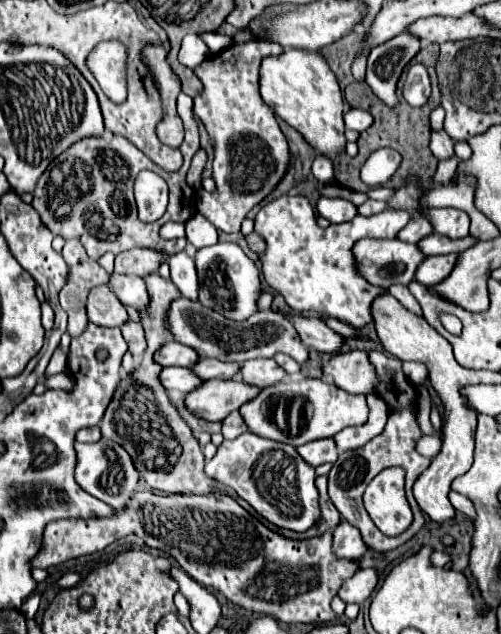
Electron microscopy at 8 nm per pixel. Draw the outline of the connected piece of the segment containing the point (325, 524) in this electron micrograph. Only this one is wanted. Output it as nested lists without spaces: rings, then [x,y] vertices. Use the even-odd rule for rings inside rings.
[[[318,477],[318,479],[316,479],[316,487],[318,487],[318,491],[320,491],[322,517],[320,517],[318,525],[314,525],[314,529],[310,529],[308,533],[304,533],[302,537],[312,537],[312,535],[320,537],[322,533],[336,529],[338,523],[340,523],[340,513],[338,513],[338,509],[332,505],[332,501],[330,501],[330,497],[328,497],[328,493],[326,493],[326,477]]]

